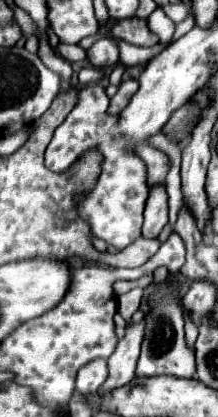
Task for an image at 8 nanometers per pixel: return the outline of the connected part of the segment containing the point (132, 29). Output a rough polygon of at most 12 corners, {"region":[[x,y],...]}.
{"region":[[123,19],[113,35],[139,47],[159,39],[143,19]]}

